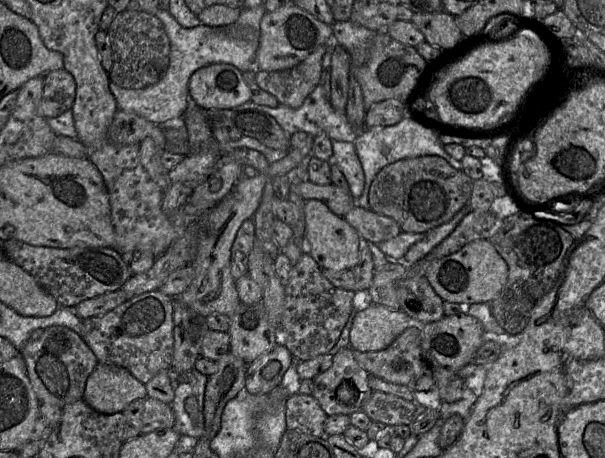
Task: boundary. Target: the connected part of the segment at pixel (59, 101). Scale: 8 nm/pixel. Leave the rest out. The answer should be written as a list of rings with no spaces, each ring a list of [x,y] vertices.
[[[65,69],[54,70],[43,76],[43,96],[38,106],[38,114],[45,119],[58,117],[72,110],[76,96],[76,83]]]

